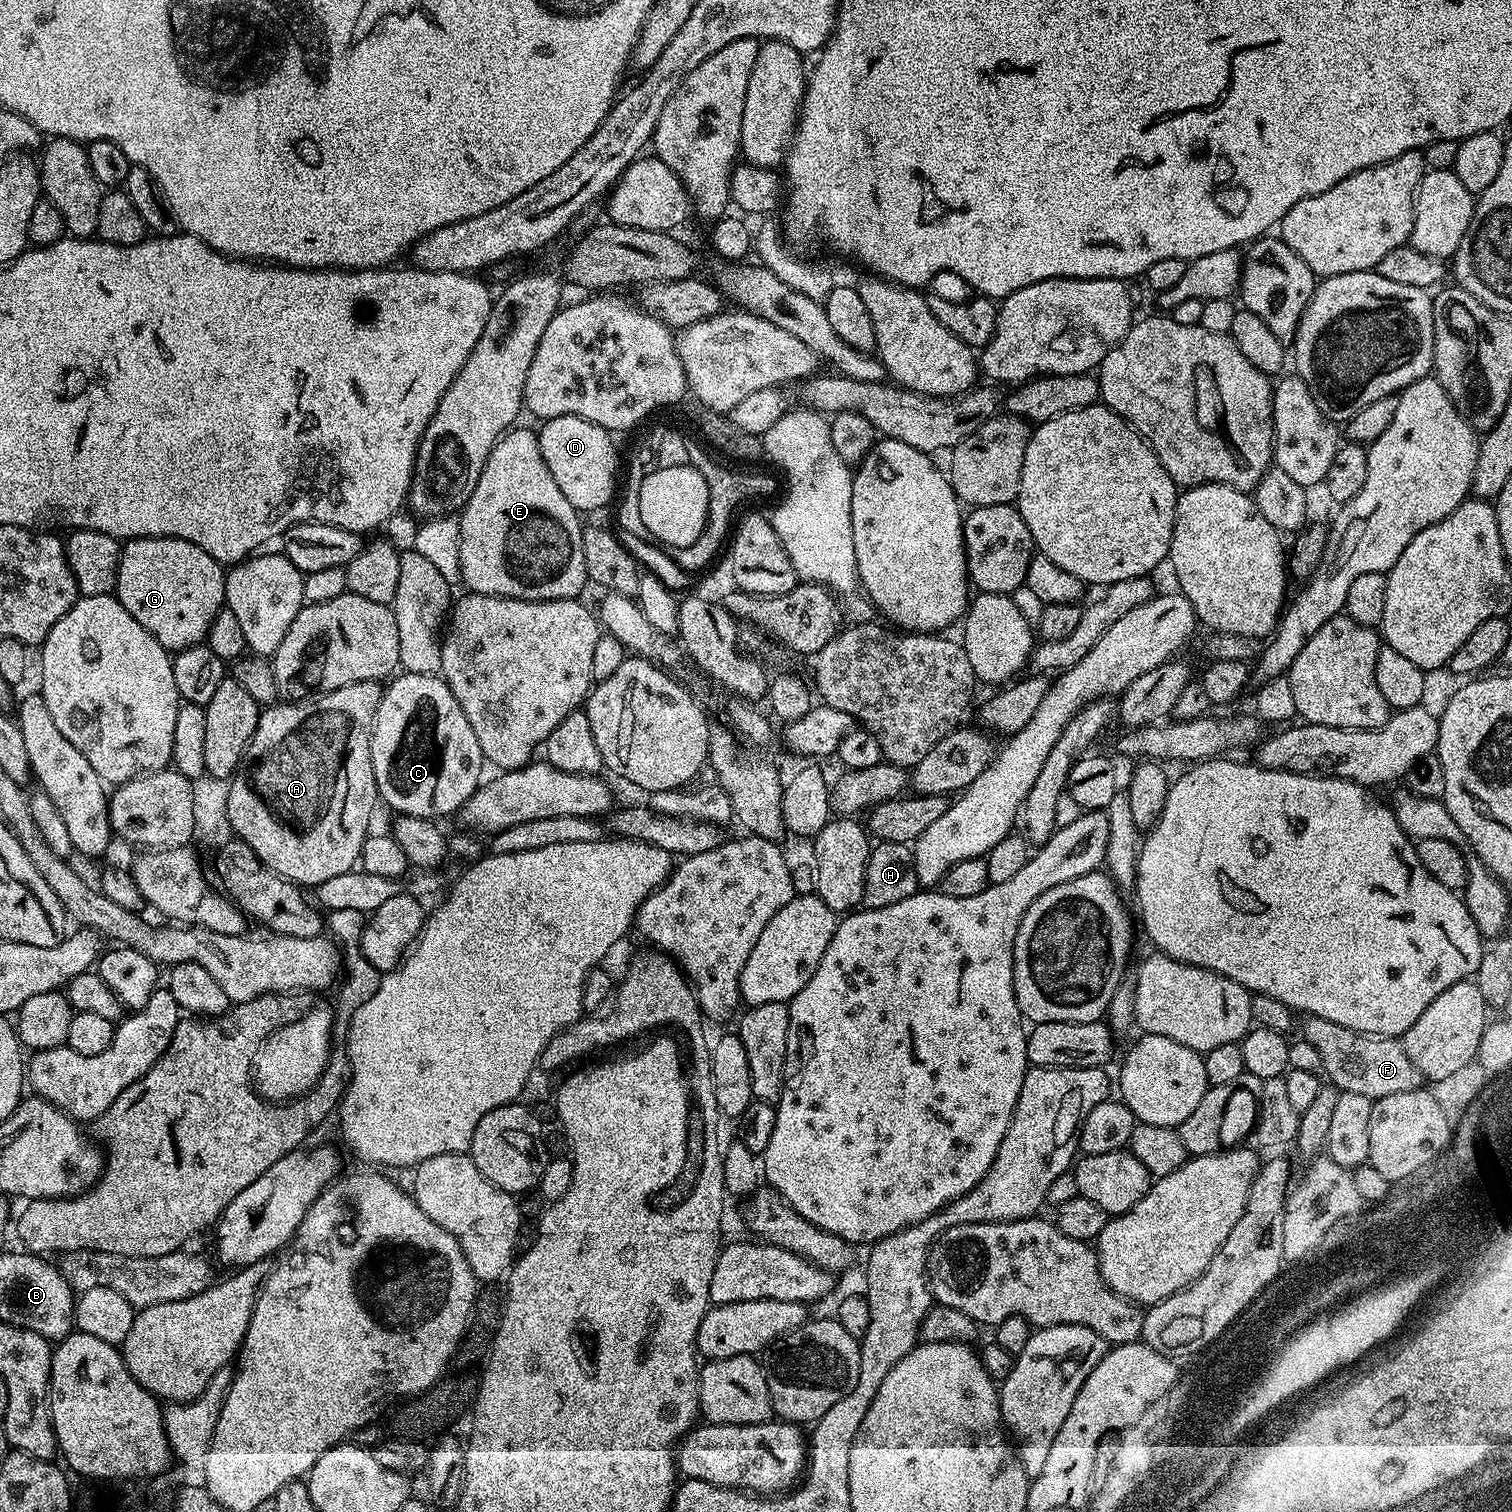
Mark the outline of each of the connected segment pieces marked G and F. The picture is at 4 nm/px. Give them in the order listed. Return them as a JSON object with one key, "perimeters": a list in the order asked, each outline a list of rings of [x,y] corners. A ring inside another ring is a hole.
{"perimeters":[[[[143,536],[127,541],[120,549],[118,578],[114,593],[120,605],[139,622],[169,653],[175,654],[208,639],[208,631],[224,603],[225,565],[219,564],[206,550],[173,536]]],[[[1308,1016],[1305,1019],[1302,1038],[1318,1050],[1324,1067],[1323,1075],[1329,1076],[1331,1087],[1350,1094],[1366,1094],[1366,1098],[1378,1101],[1390,1094],[1417,1091],[1425,1078],[1410,1062],[1403,1043],[1395,1036],[1372,1036],[1369,1032],[1350,1030],[1330,1022],[1326,1018]]]]}

